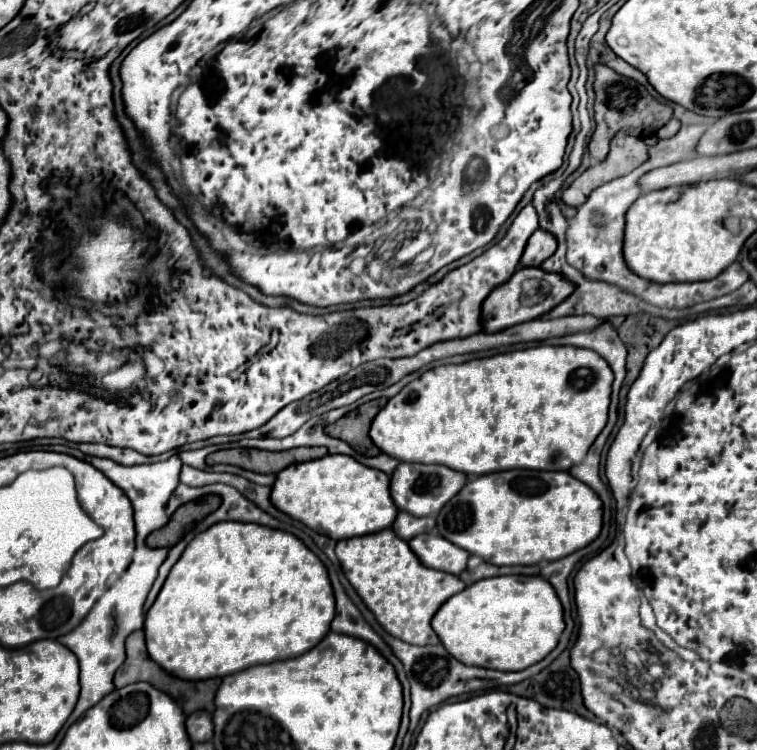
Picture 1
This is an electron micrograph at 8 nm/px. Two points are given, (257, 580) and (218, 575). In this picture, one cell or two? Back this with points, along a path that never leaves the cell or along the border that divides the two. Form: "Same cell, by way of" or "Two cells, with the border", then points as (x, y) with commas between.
Same cell, by way of (237, 574)

